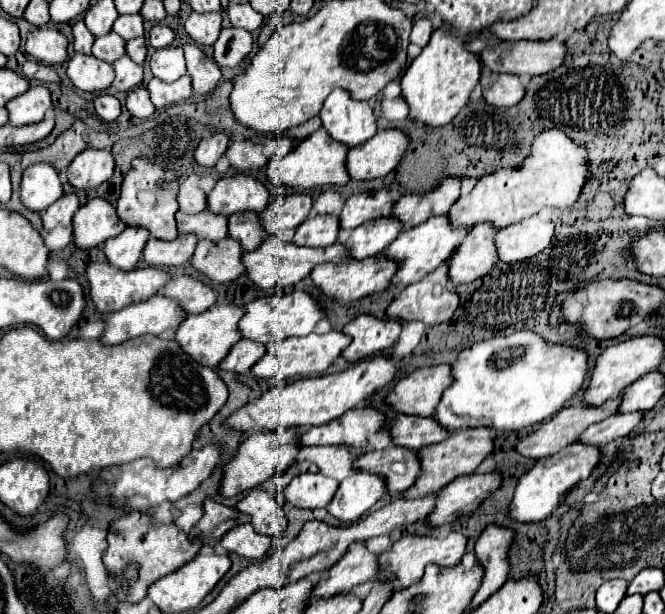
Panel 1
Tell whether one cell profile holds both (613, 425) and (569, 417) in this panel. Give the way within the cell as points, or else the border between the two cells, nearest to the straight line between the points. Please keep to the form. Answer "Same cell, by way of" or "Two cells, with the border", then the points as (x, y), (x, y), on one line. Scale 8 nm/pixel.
Two cells, with the border (577, 441), (577, 435), (587, 430), (588, 426), (597, 424), (608, 418), (608, 416), (613, 416), (617, 413)

